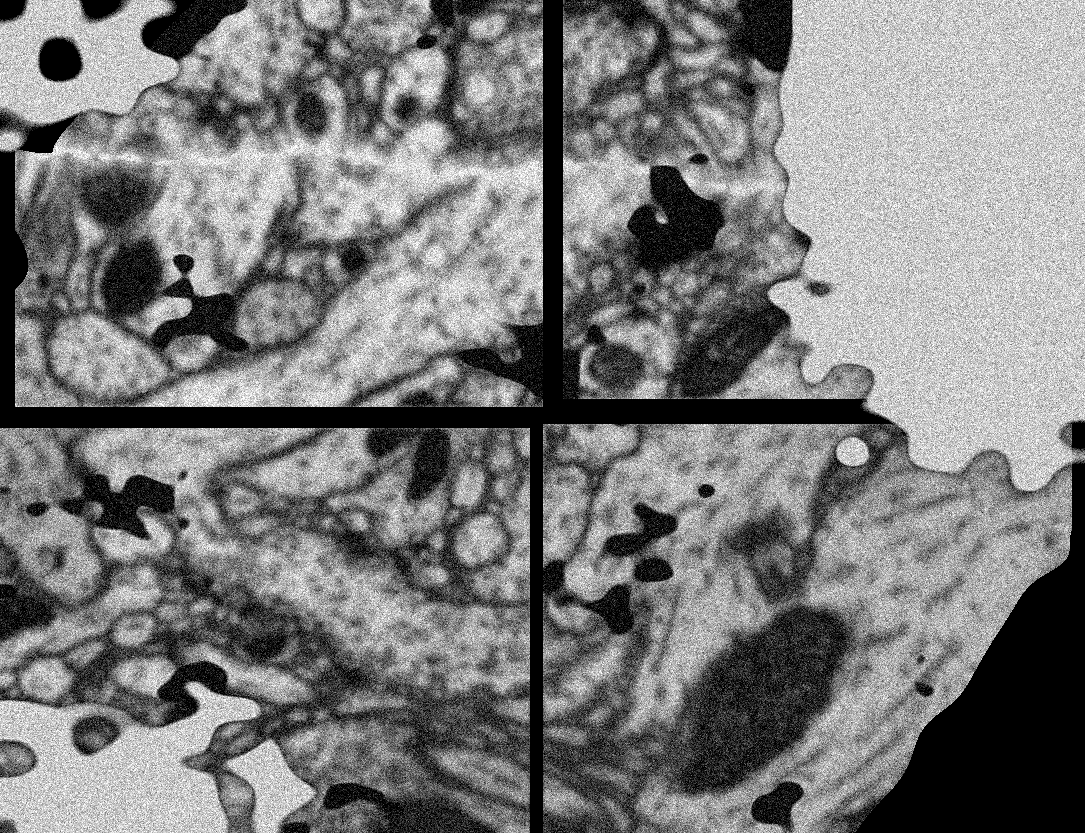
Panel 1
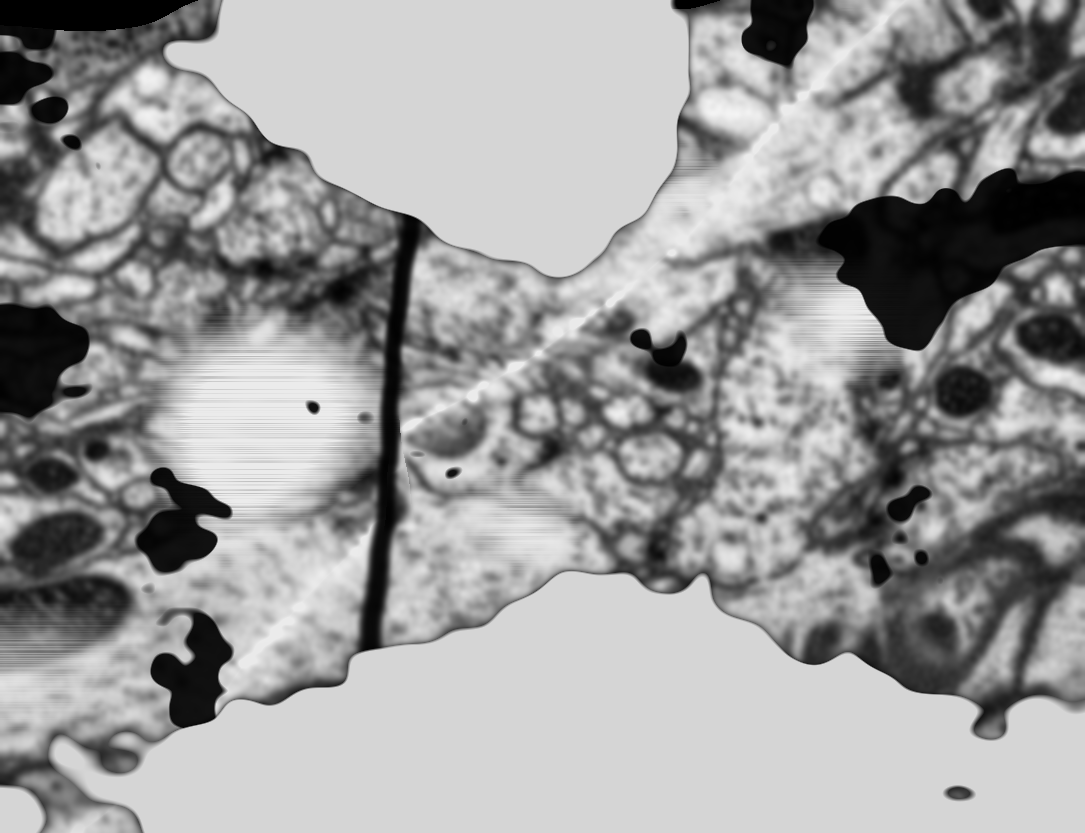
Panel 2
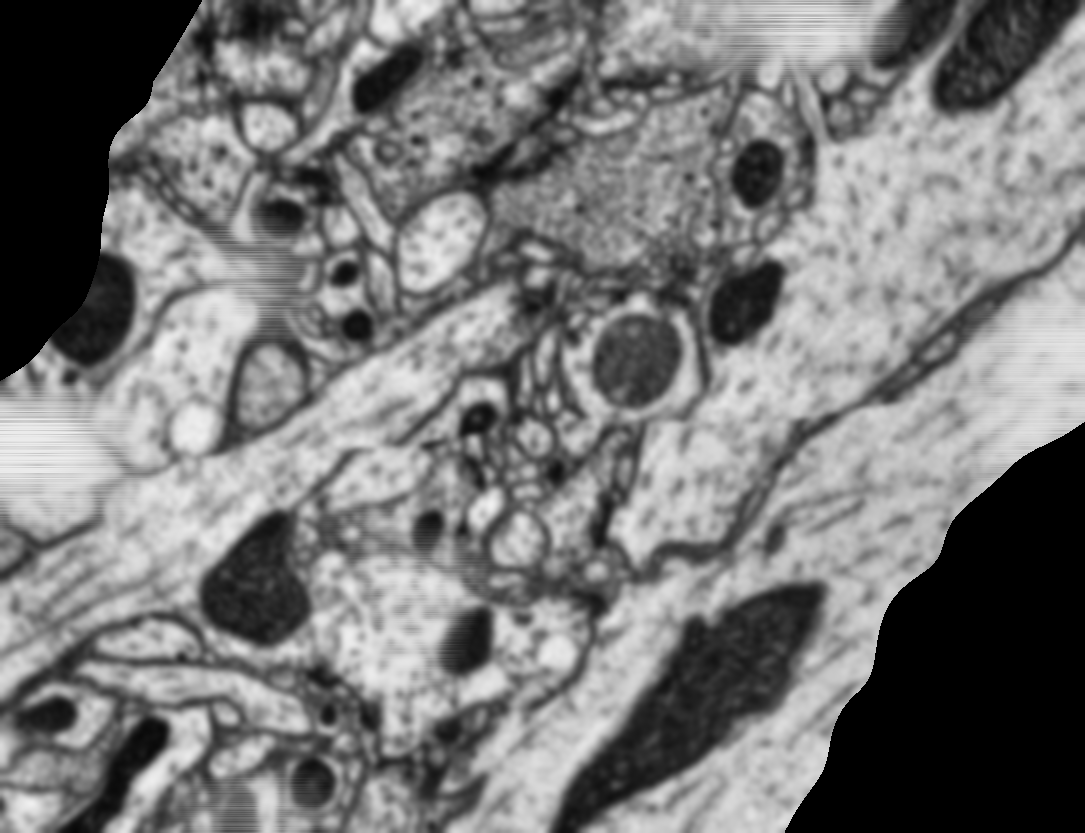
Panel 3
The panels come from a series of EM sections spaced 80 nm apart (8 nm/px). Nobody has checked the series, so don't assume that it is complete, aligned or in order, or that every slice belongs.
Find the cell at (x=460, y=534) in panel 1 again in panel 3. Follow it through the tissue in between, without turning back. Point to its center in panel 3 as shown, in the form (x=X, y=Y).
(x=518, y=542)

